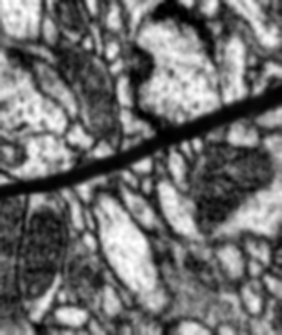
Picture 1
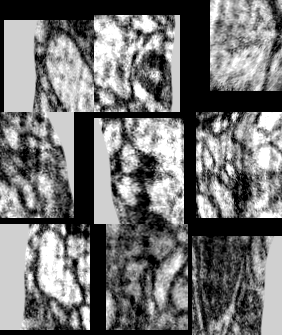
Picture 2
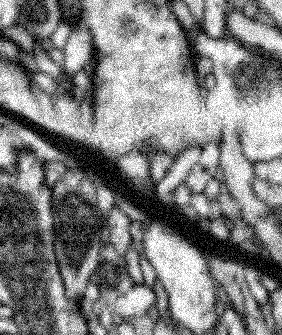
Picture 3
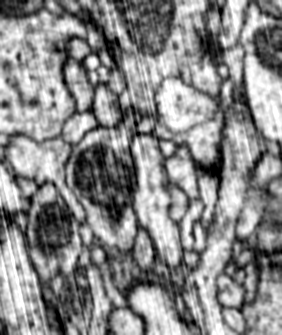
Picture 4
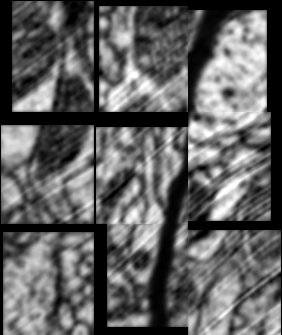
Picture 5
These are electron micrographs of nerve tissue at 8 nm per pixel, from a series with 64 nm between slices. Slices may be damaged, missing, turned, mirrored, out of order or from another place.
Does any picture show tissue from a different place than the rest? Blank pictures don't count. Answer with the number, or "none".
none

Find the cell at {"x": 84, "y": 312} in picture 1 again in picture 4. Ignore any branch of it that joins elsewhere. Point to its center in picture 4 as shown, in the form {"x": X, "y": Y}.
{"x": 127, "y": 326}

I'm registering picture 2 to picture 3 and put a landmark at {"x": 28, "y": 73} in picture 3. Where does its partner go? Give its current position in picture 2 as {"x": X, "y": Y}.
{"x": 9, "y": 161}

